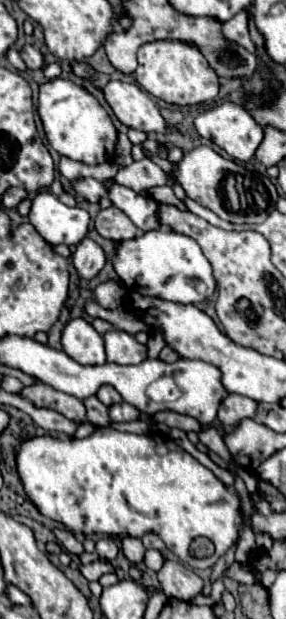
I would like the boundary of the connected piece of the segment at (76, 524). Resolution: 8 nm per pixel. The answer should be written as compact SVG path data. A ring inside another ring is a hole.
M98 427L90 437L32 437L20 443L16 453L16 469L28 499L38 507L38 511L62 523L74 535L102 533L110 537L142 537L146 533L156 533L166 543L166 547L178 555L178 559L192 569L208 569L218 557L222 557L232 543L238 541L238 533L244 527L244 515L240 511L240 499L230 493L224 483L202 463L198 463L190 453L176 445L170 437L154 431L146 435L122 433L112 427ZM204 535L214 541L216 553L208 559L194 559L188 547L194 537Z

